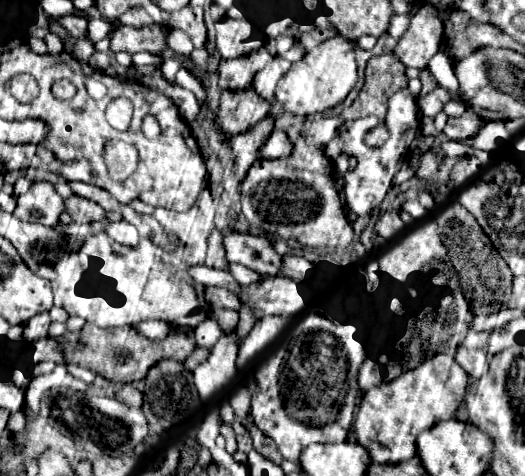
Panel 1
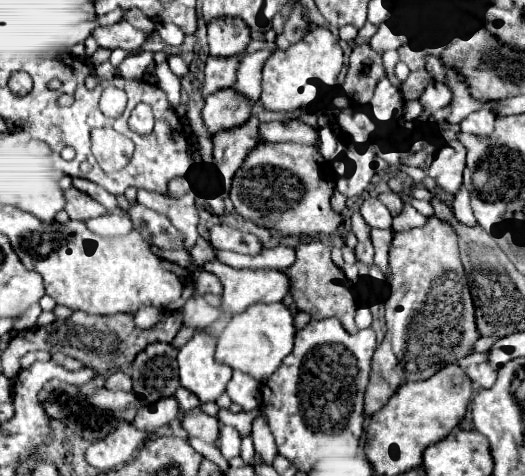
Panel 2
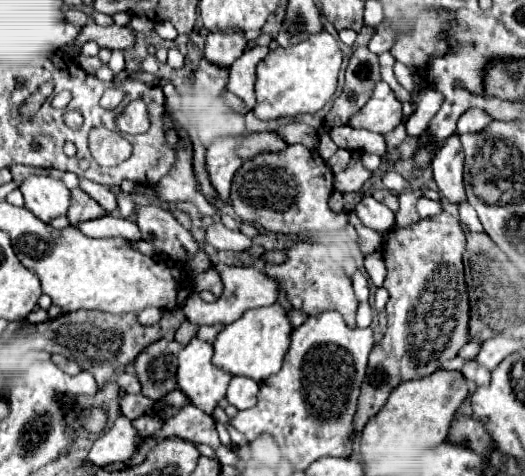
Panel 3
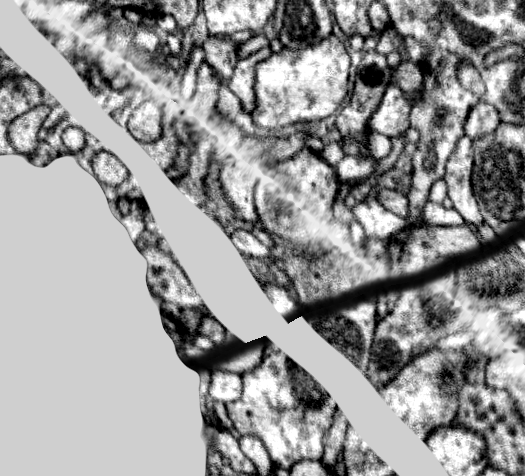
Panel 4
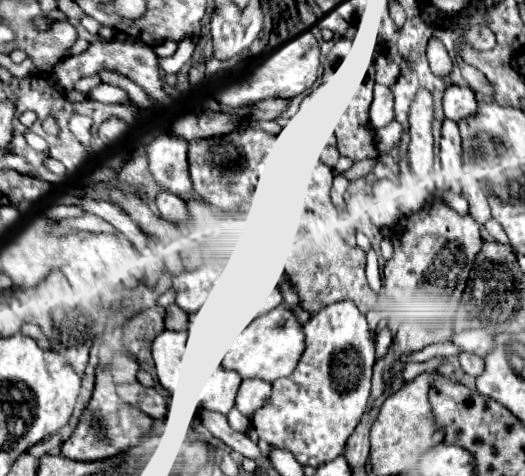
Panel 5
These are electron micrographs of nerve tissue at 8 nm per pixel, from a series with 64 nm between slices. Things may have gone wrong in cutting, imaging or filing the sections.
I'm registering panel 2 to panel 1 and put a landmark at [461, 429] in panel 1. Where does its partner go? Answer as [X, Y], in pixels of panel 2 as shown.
[469, 437]

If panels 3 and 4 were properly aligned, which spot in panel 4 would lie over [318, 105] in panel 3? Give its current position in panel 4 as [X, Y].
[325, 108]

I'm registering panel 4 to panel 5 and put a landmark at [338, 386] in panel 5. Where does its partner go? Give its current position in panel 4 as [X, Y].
[306, 383]

